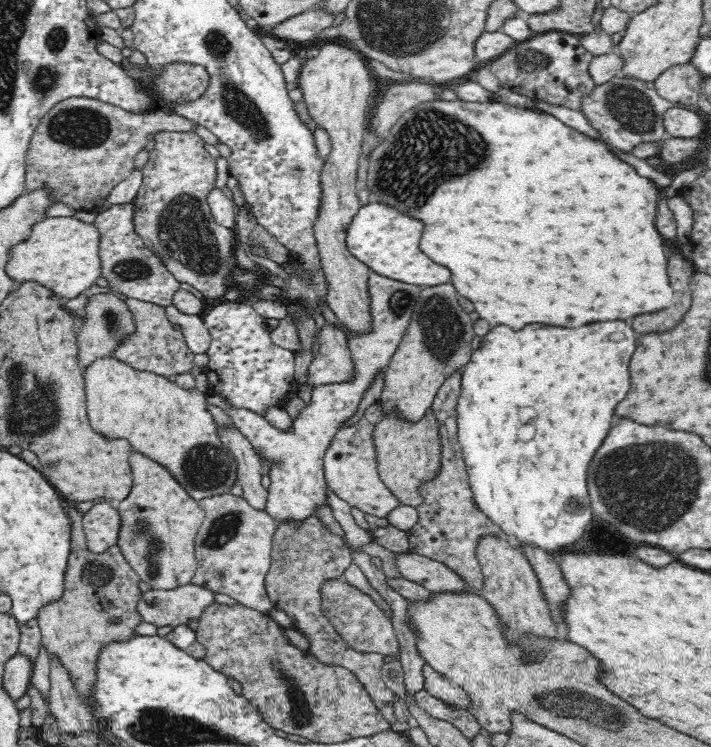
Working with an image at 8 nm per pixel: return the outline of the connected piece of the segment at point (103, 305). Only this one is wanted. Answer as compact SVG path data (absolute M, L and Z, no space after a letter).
M112 291L90 294L90 302L84 310L84 320L81 327L77 327L78 365L82 370L90 367L96 360L110 357L120 341L134 330L131 312L126 308L124 301Z

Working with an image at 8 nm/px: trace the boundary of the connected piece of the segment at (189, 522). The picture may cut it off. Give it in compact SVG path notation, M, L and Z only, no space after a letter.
M133 450L129 461L133 474L133 488L124 500L116 503L120 517L116 548L122 551L127 563L139 574L141 580L152 587L171 589L188 584L194 578L197 569L195 539L198 538L198 530L205 519L205 512L199 505L199 501L190 497L172 477L170 471L161 464Z

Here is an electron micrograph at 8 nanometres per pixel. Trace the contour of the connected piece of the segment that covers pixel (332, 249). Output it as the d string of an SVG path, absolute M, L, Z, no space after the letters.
M327 43L320 48L317 57L309 61L303 61L297 82L302 90L303 103L308 109L310 118L316 124L316 128L322 128L330 138L332 149L325 157L319 172L319 183L321 186L321 199L318 207L317 217L313 224L317 249L319 250L319 261L323 279L326 283L327 293L325 300L334 314L343 322L346 328L358 331L358 334L366 334L371 327L369 313L370 299L367 286L369 279L369 269L363 262L351 255L345 243L346 228L350 221L357 215L357 210L361 207L356 197L356 174L358 170L358 160L362 155L364 136L367 130L366 111L371 109L370 92L372 92L373 73L366 63L365 57L351 45L341 46Z

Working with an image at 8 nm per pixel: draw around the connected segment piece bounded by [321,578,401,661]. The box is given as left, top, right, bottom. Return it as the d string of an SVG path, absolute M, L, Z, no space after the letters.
M342 578L326 580L322 586L321 603L324 613L348 645L363 653L378 653L386 659L397 661L400 659L399 638L396 636L391 619L367 594L350 586Z

